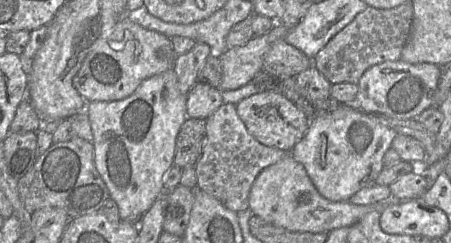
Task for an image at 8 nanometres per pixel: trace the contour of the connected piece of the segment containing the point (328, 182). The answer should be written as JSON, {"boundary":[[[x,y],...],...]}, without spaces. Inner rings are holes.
{"boundary":[[[343,104],[333,112],[310,119],[310,124],[303,138],[289,152],[301,163],[317,191],[330,201],[349,201],[350,197],[362,188],[375,185],[374,181],[382,171],[383,157],[391,147],[397,132],[381,123],[377,116],[357,108],[356,104]]]}

